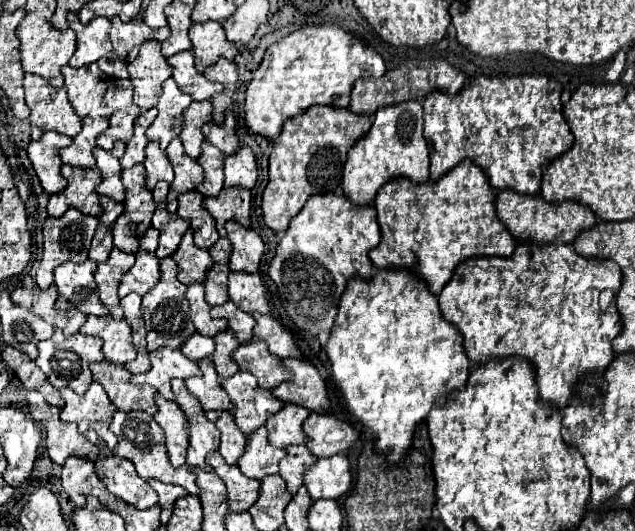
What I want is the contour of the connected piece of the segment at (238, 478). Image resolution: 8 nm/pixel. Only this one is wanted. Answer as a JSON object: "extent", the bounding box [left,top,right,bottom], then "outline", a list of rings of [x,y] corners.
{"extent":[208,452,260,512],"outline":[[[220,452],[208,454],[208,466],[214,468],[214,472],[224,480],[228,488],[228,508],[230,512],[244,512],[248,510],[258,496],[260,480],[248,478],[240,472],[238,466],[230,466],[224,462]]]}

